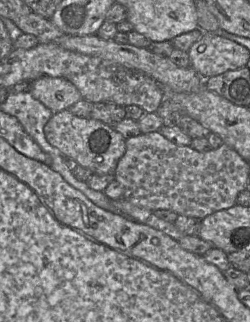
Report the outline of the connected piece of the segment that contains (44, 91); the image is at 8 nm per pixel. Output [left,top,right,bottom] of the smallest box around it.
[29,77,83,114]

